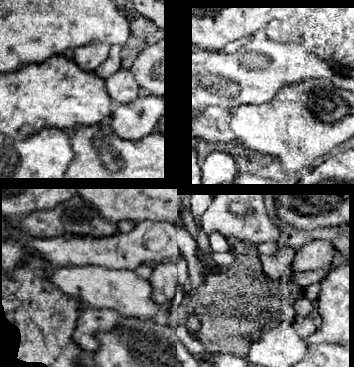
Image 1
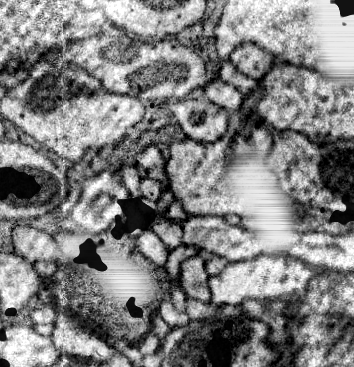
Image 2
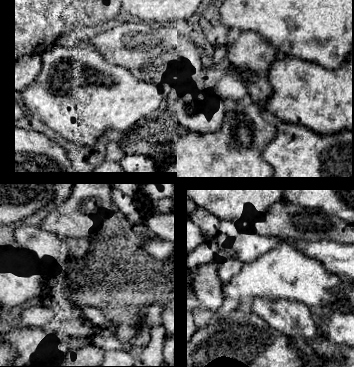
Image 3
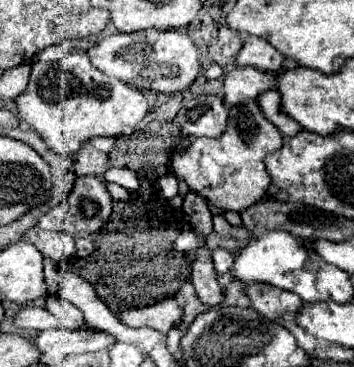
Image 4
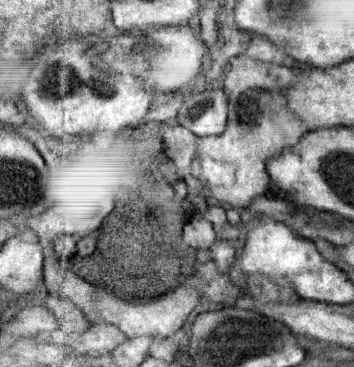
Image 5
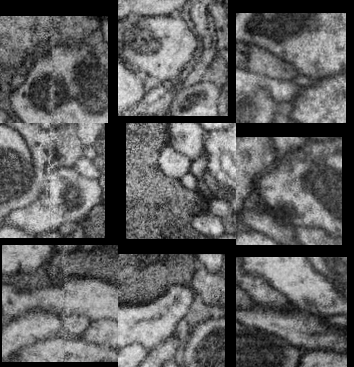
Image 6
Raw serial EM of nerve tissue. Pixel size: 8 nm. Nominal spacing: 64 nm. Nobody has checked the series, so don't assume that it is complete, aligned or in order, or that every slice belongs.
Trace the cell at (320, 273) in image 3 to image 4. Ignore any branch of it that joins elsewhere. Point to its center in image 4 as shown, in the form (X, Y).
(277, 258)

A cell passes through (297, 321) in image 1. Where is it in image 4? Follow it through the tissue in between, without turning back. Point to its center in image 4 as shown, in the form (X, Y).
(32, 318)

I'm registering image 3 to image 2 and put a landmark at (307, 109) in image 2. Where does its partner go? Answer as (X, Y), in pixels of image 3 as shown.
(305, 102)

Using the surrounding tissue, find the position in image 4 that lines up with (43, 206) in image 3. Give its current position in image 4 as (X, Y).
(46, 207)

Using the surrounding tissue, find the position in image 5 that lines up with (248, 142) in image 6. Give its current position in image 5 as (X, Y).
(260, 128)

